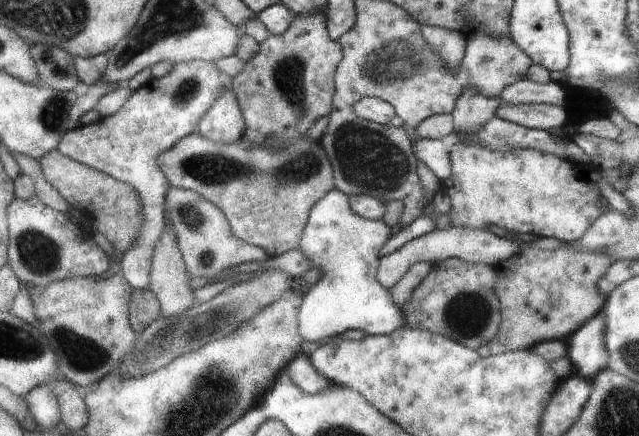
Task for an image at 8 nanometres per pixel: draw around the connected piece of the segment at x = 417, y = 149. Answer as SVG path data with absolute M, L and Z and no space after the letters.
M417 138L413 147L417 159L426 165L440 181L444 181L452 173L448 148L442 140Z

